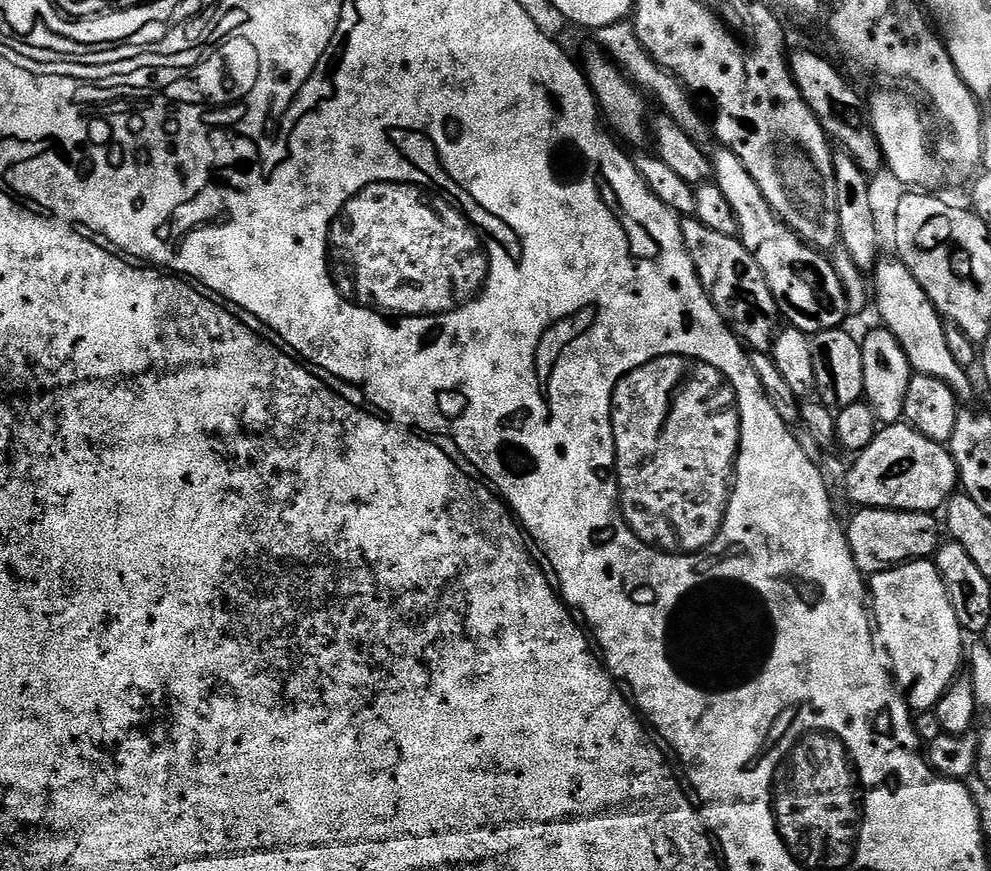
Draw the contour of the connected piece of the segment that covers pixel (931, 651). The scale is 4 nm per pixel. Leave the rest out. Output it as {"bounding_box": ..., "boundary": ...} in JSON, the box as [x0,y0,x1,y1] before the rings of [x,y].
{"bounding_box":[870,559,966,713],"boundary":[[[931,559],[909,560],[907,564],[898,564],[871,577],[870,606],[874,608],[872,616],[879,643],[881,640],[884,646],[883,655],[890,665],[897,689],[907,699],[909,709],[913,713],[935,709],[936,700],[942,698],[952,681],[961,675],[960,663],[966,660],[966,633],[954,614],[954,606],[950,606],[946,586],[935,563]]]}

